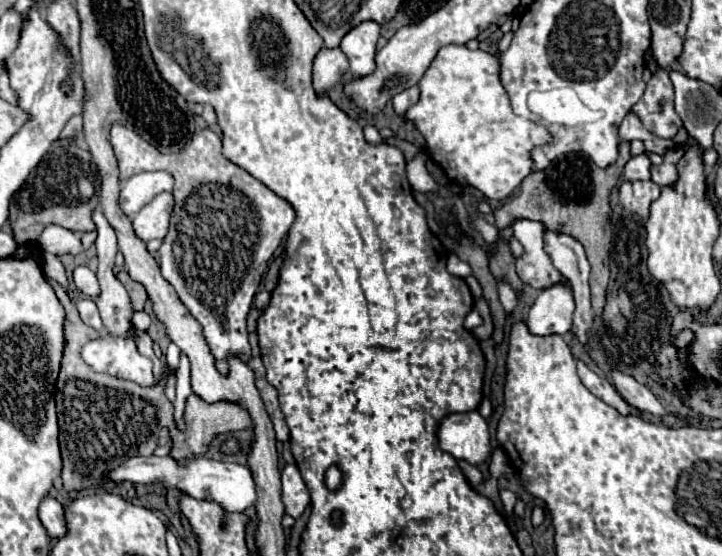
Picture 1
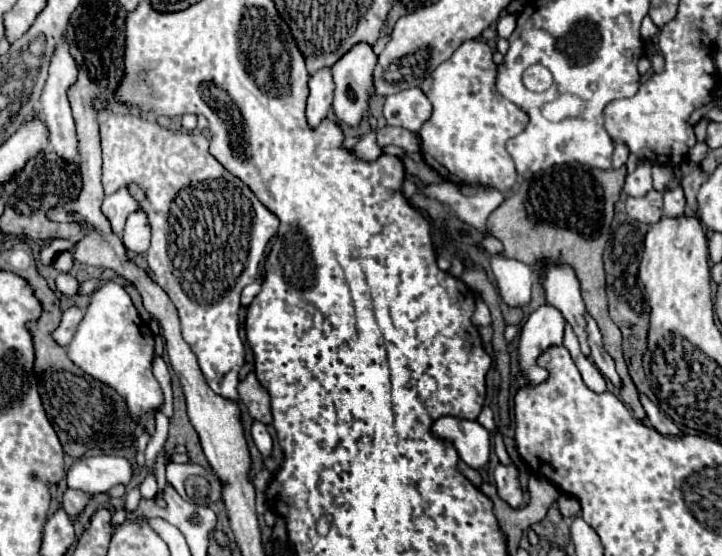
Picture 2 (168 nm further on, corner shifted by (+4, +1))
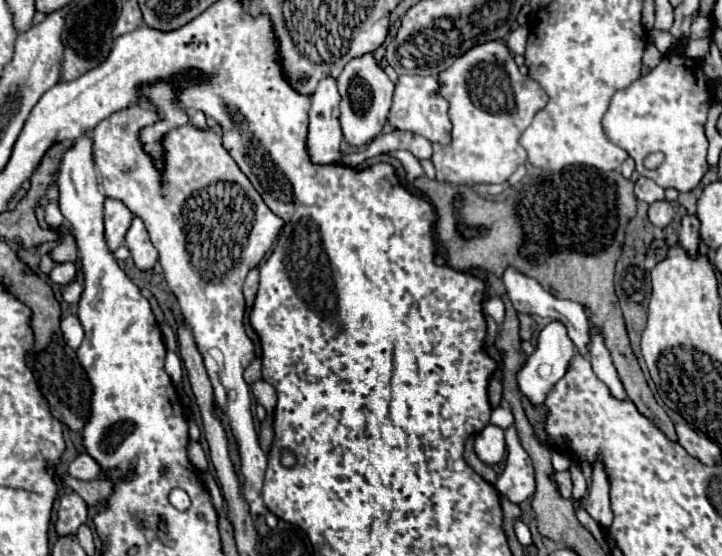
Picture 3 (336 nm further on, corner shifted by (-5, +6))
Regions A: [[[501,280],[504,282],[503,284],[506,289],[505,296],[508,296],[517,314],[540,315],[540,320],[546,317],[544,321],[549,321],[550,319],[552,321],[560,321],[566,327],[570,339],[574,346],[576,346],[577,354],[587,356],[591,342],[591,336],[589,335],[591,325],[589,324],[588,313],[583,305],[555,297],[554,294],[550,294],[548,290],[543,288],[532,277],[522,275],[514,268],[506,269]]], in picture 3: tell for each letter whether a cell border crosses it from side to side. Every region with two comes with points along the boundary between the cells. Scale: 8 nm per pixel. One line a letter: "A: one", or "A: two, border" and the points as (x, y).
A: one

